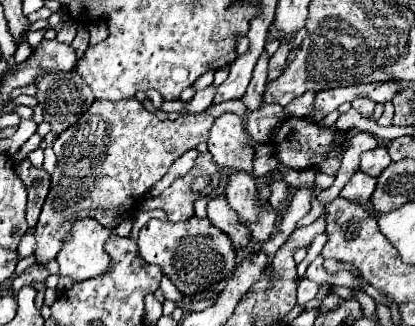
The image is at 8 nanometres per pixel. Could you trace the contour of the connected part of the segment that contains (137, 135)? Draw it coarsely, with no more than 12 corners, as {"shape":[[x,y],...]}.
{"shape":[[94,100],[52,148],[46,266],[96,208],[136,212],[214,118]]}

